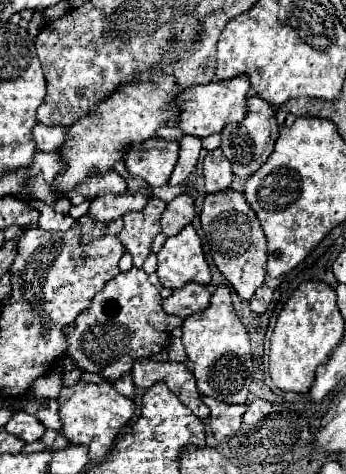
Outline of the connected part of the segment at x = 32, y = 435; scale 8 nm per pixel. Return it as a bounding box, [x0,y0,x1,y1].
[4,411,46,443]

